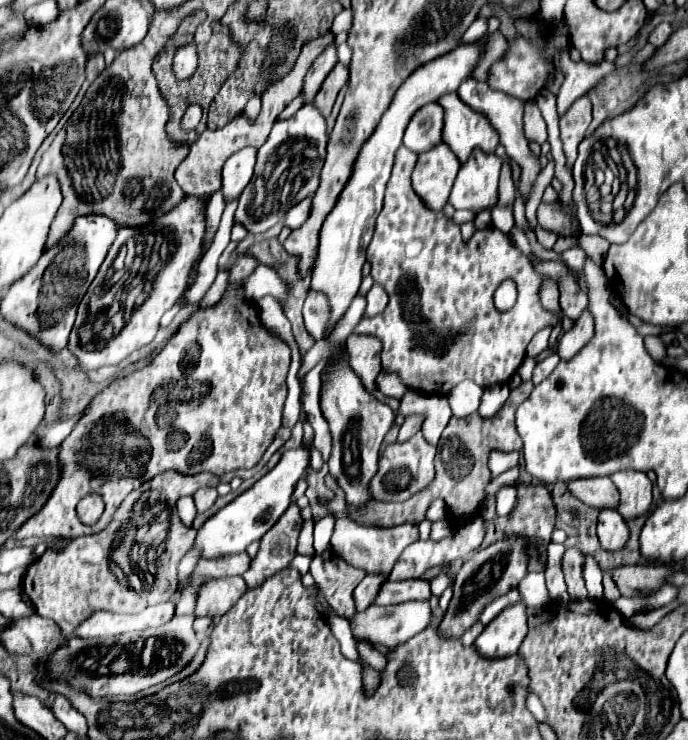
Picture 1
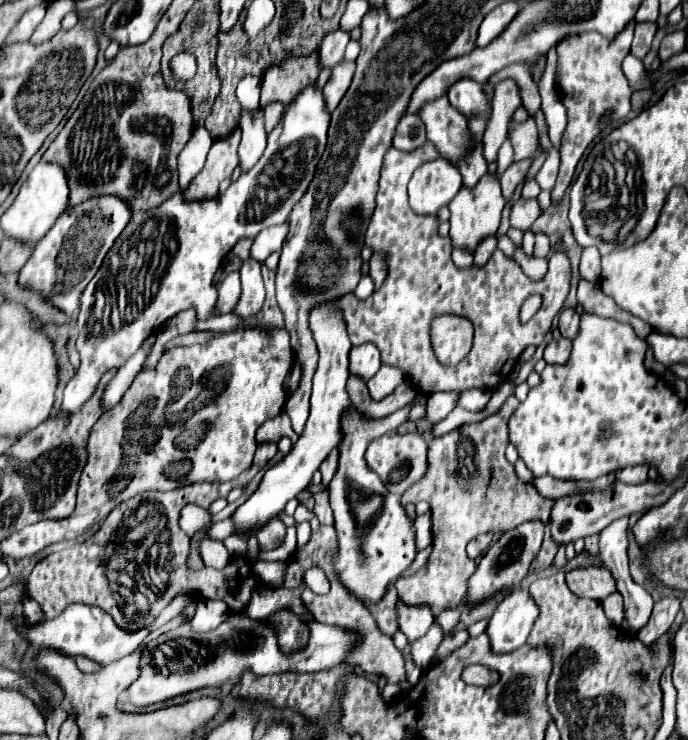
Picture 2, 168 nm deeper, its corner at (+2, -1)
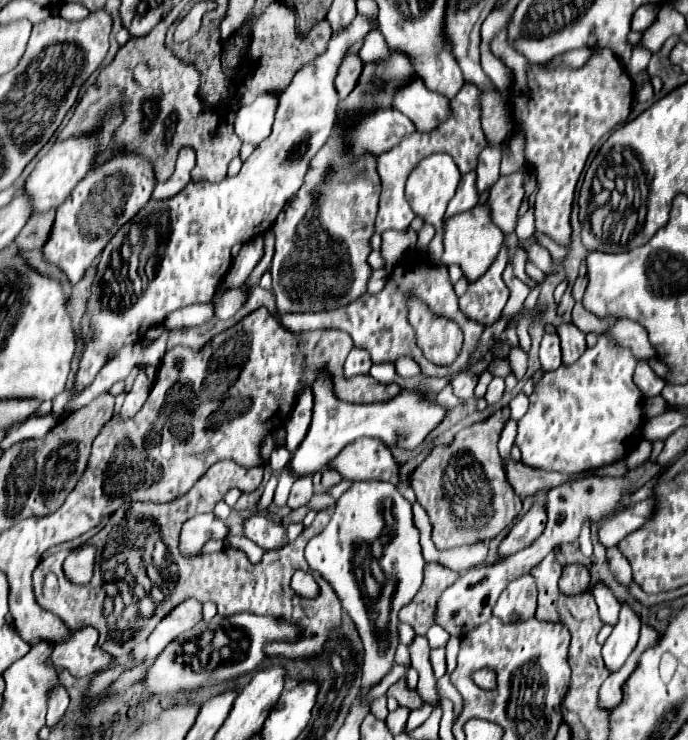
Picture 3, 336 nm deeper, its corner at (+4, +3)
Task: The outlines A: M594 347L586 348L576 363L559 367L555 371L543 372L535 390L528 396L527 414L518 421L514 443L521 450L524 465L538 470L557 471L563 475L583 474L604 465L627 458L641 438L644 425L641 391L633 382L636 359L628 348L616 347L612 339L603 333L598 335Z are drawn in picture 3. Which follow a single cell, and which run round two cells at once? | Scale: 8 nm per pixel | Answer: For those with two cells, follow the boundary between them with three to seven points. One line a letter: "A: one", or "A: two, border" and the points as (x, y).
A: one

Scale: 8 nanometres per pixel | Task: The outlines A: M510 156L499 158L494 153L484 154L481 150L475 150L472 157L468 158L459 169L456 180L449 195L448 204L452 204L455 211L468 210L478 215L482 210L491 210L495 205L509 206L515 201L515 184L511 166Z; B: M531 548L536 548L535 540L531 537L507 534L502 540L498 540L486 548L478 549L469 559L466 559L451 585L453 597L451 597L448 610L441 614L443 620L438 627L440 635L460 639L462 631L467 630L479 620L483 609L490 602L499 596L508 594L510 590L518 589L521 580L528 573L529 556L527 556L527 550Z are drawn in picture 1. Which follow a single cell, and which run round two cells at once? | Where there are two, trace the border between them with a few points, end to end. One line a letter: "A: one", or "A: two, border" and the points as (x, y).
A: two, border (502, 158), (497, 183), (497, 204)
B: one

